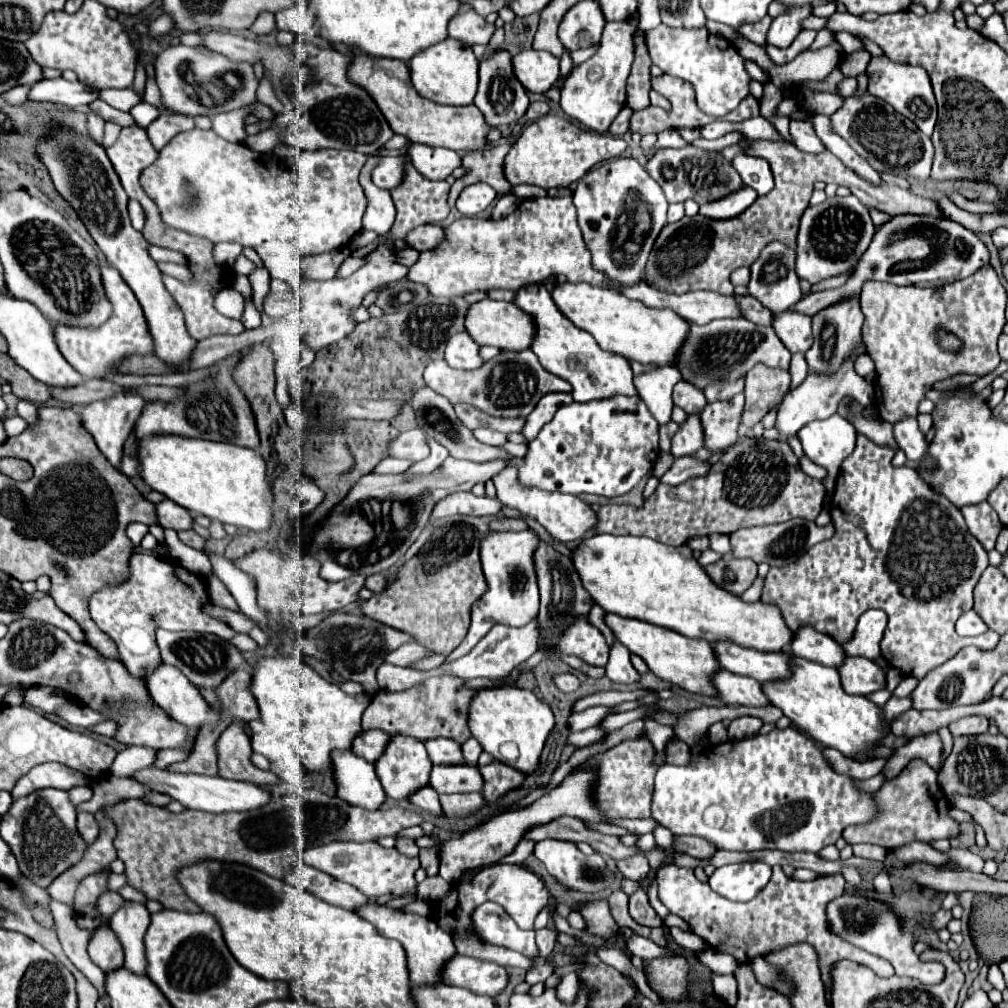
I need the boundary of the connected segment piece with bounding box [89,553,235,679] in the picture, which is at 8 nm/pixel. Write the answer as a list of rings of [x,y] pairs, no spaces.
[[[133,553],[129,561],[129,577],[119,585],[95,591],[95,595],[89,599],[89,613],[97,627],[115,641],[119,661],[125,665],[125,669],[133,677],[143,679],[149,667],[161,663],[159,647],[155,643],[155,629],[195,629],[223,639],[231,639],[235,635],[235,631],[225,623],[211,619],[205,613],[207,605],[211,605],[211,601],[207,595],[207,585],[201,577],[193,575],[181,565],[159,559],[153,553]]]

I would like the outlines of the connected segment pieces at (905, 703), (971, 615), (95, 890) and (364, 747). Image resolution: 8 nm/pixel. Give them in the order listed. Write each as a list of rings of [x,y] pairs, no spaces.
[[[891,697],[885,705],[883,705],[883,717],[887,717],[887,729],[891,727],[891,721],[895,717],[899,717],[903,711],[911,709],[911,699],[905,697],[905,699],[899,699],[899,697]]]
[[[971,609],[971,611],[963,613],[963,615],[957,619],[955,629],[960,636],[971,637],[985,633],[985,631],[987,631],[987,625],[985,625],[983,619]]]
[[[95,873],[81,881],[77,895],[75,895],[75,911],[79,911],[85,905],[95,905],[97,897],[107,891],[107,875],[109,873]]]
[[[369,729],[355,737],[355,745],[351,745],[351,751],[359,757],[365,757],[369,763],[375,763],[387,743],[389,743],[387,733],[383,733],[381,729]]]

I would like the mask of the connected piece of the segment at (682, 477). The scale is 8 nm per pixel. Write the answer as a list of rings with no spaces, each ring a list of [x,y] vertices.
[[[681,457],[675,459],[671,471],[667,471],[661,481],[669,483],[669,485],[679,485],[683,481],[695,479],[695,477],[703,477],[711,471],[711,463],[709,461],[701,461],[697,457]]]

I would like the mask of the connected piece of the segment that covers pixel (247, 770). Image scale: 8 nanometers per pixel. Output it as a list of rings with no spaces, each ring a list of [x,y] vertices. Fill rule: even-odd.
[[[231,723],[219,737],[219,775],[225,779],[247,781],[255,785],[279,785],[283,783],[275,773],[257,769],[251,763],[251,743],[239,723]]]

